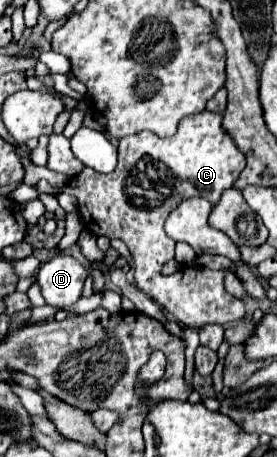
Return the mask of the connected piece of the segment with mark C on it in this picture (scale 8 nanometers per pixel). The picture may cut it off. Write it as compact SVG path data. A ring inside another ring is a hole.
M205 110L183 118L177 132L169 138L159 138L151 132L125 136L119 142L119 162L111 174L83 168L83 172L73 176L63 188L39 182L37 190L47 194L57 194L59 190L73 194L79 202L85 228L93 236L123 240L135 260L135 286L163 306L171 318L185 326L203 326L211 322L227 324L243 318L245 306L241 298L225 290L223 270L194 266L194 269L182 268L169 276L163 274L163 264L175 258L176 245L165 234L163 222L183 198L201 196L215 204L221 192L233 186L243 168L245 156L221 128L221 114Z

